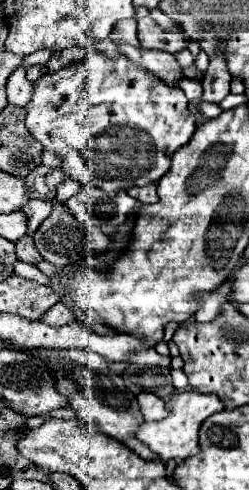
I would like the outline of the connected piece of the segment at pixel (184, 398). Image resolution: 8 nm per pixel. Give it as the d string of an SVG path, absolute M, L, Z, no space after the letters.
M185 391L185 393L171 397L167 401L167 409L169 409L169 415L165 419L161 419L157 423L143 423L135 431L135 437L139 441L143 441L163 461L169 461L169 459L181 459L183 461L183 459L199 453L199 441L197 441L199 433L197 431L207 417L211 417L213 413L223 409L223 403L217 395L203 395L197 391Z

